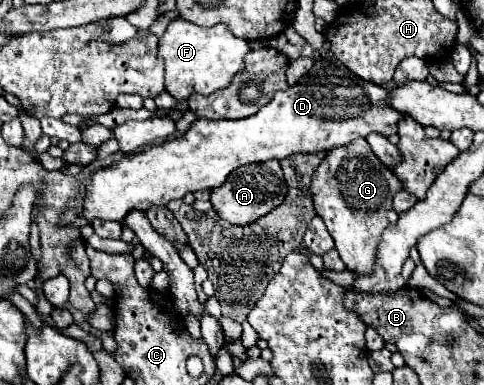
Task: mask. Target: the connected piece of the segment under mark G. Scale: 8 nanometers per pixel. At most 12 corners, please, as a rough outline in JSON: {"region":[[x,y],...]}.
{"region":[[366,139],[330,149],[314,209],[346,269],[372,271],[402,181]]}

